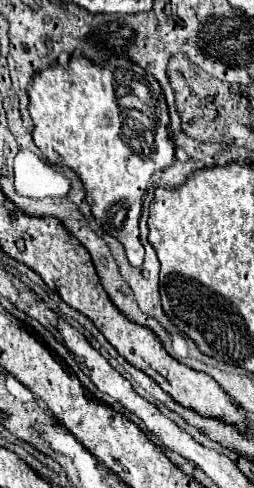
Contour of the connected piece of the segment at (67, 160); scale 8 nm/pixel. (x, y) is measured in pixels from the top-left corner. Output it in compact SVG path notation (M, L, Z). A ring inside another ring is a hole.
M71 58L67 68L53 64L41 74L33 76L27 88L29 112L33 118L33 142L51 164L69 166L77 172L87 190L87 202L93 216L107 234L113 234L127 250L133 266L143 264L143 246L139 242L141 200L155 172L165 170L175 160L175 144L169 132L169 110L165 94L152 75L137 68L131 60L113 58L113 64L93 64L89 58Z

